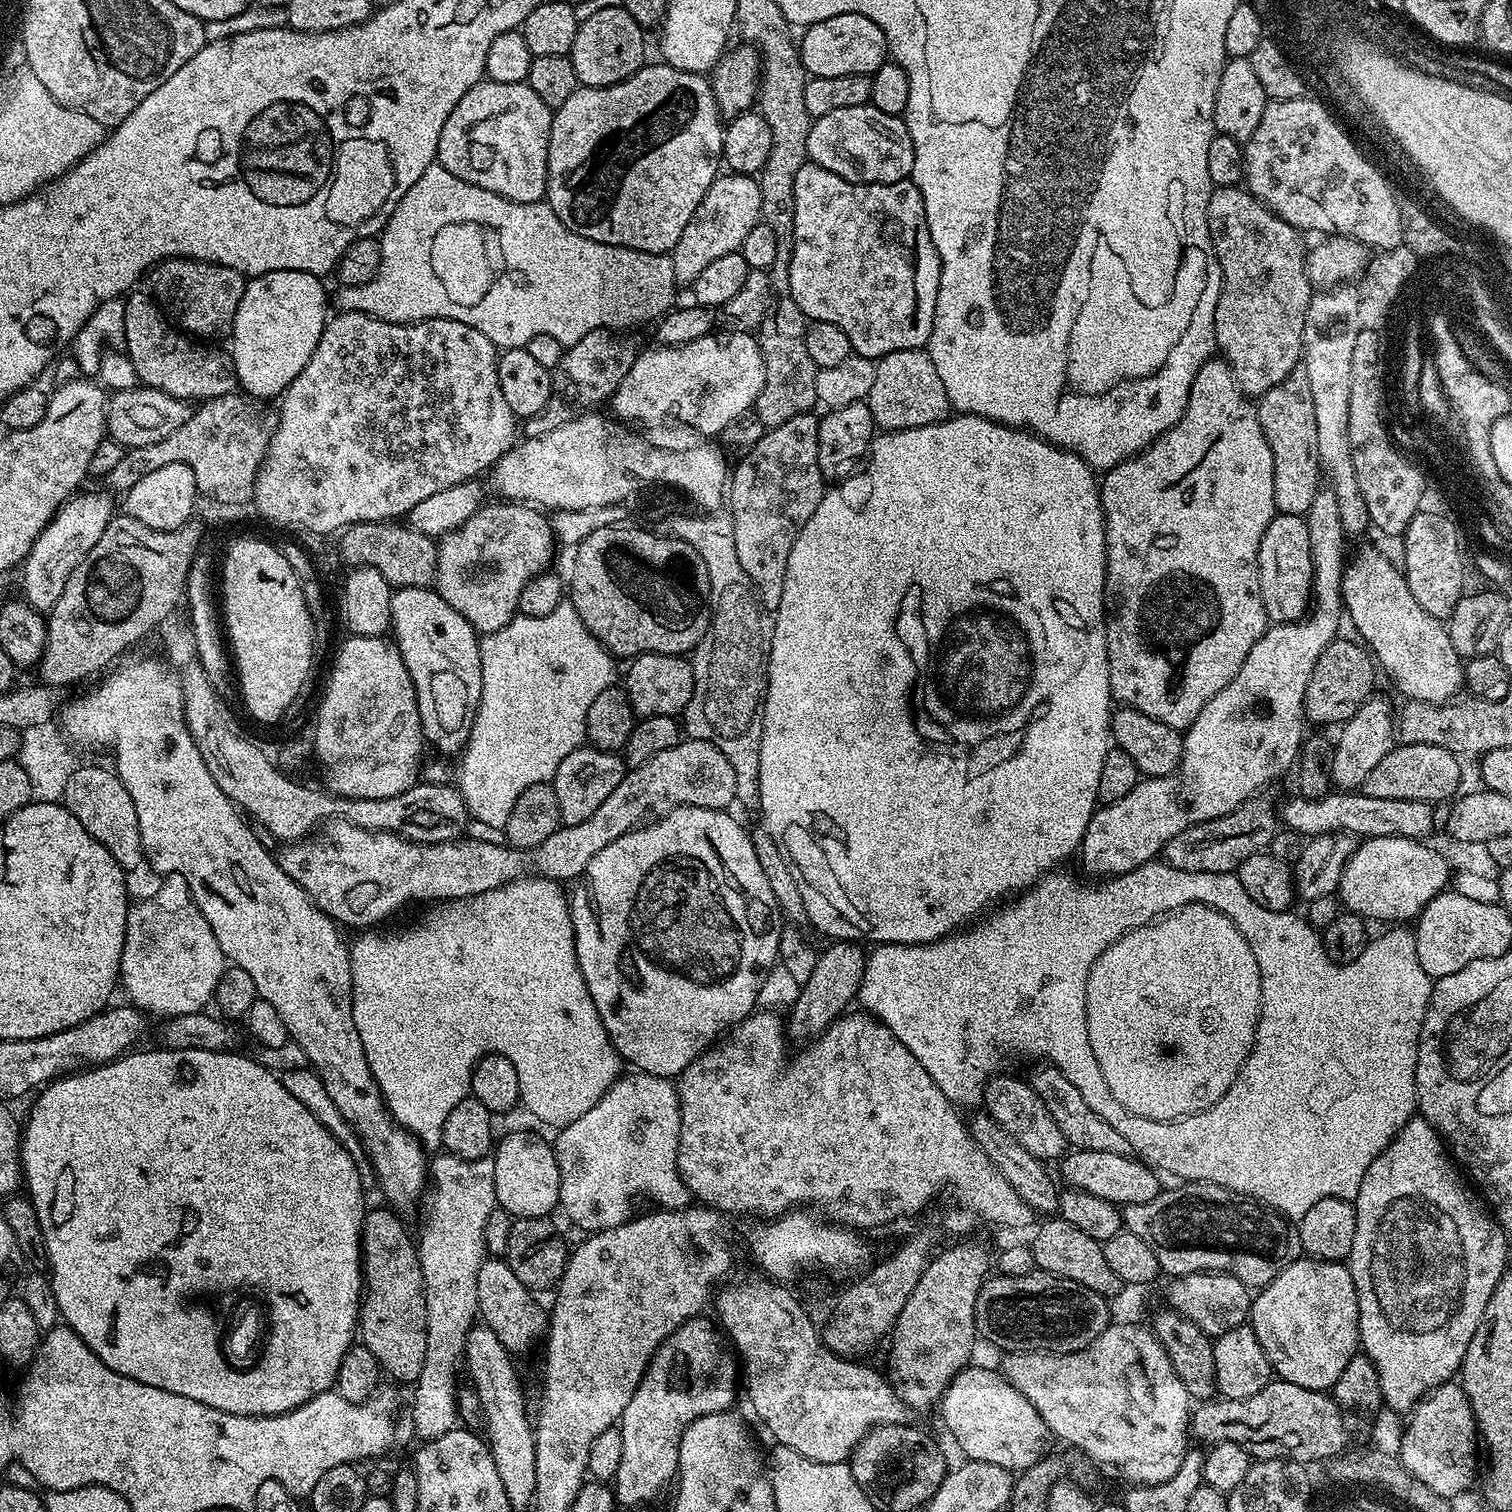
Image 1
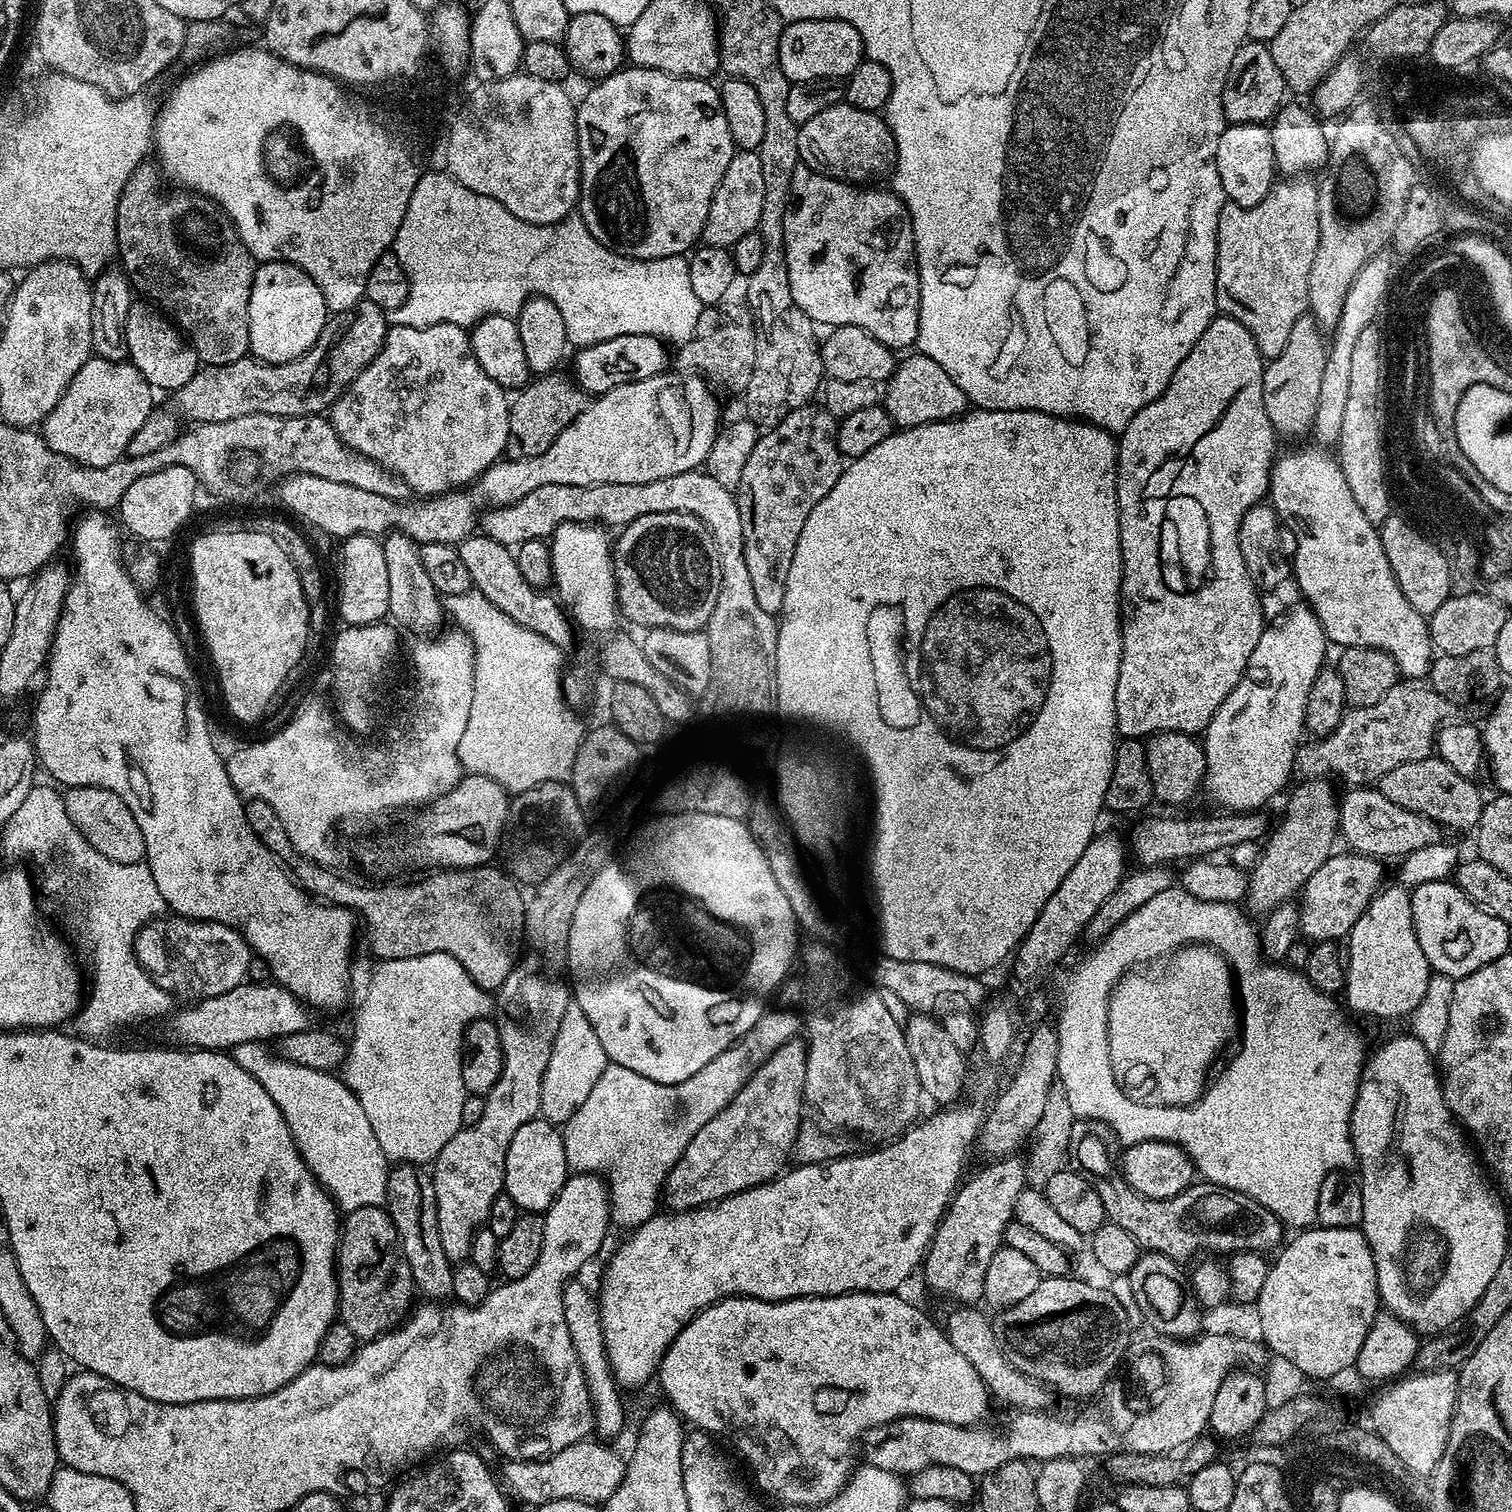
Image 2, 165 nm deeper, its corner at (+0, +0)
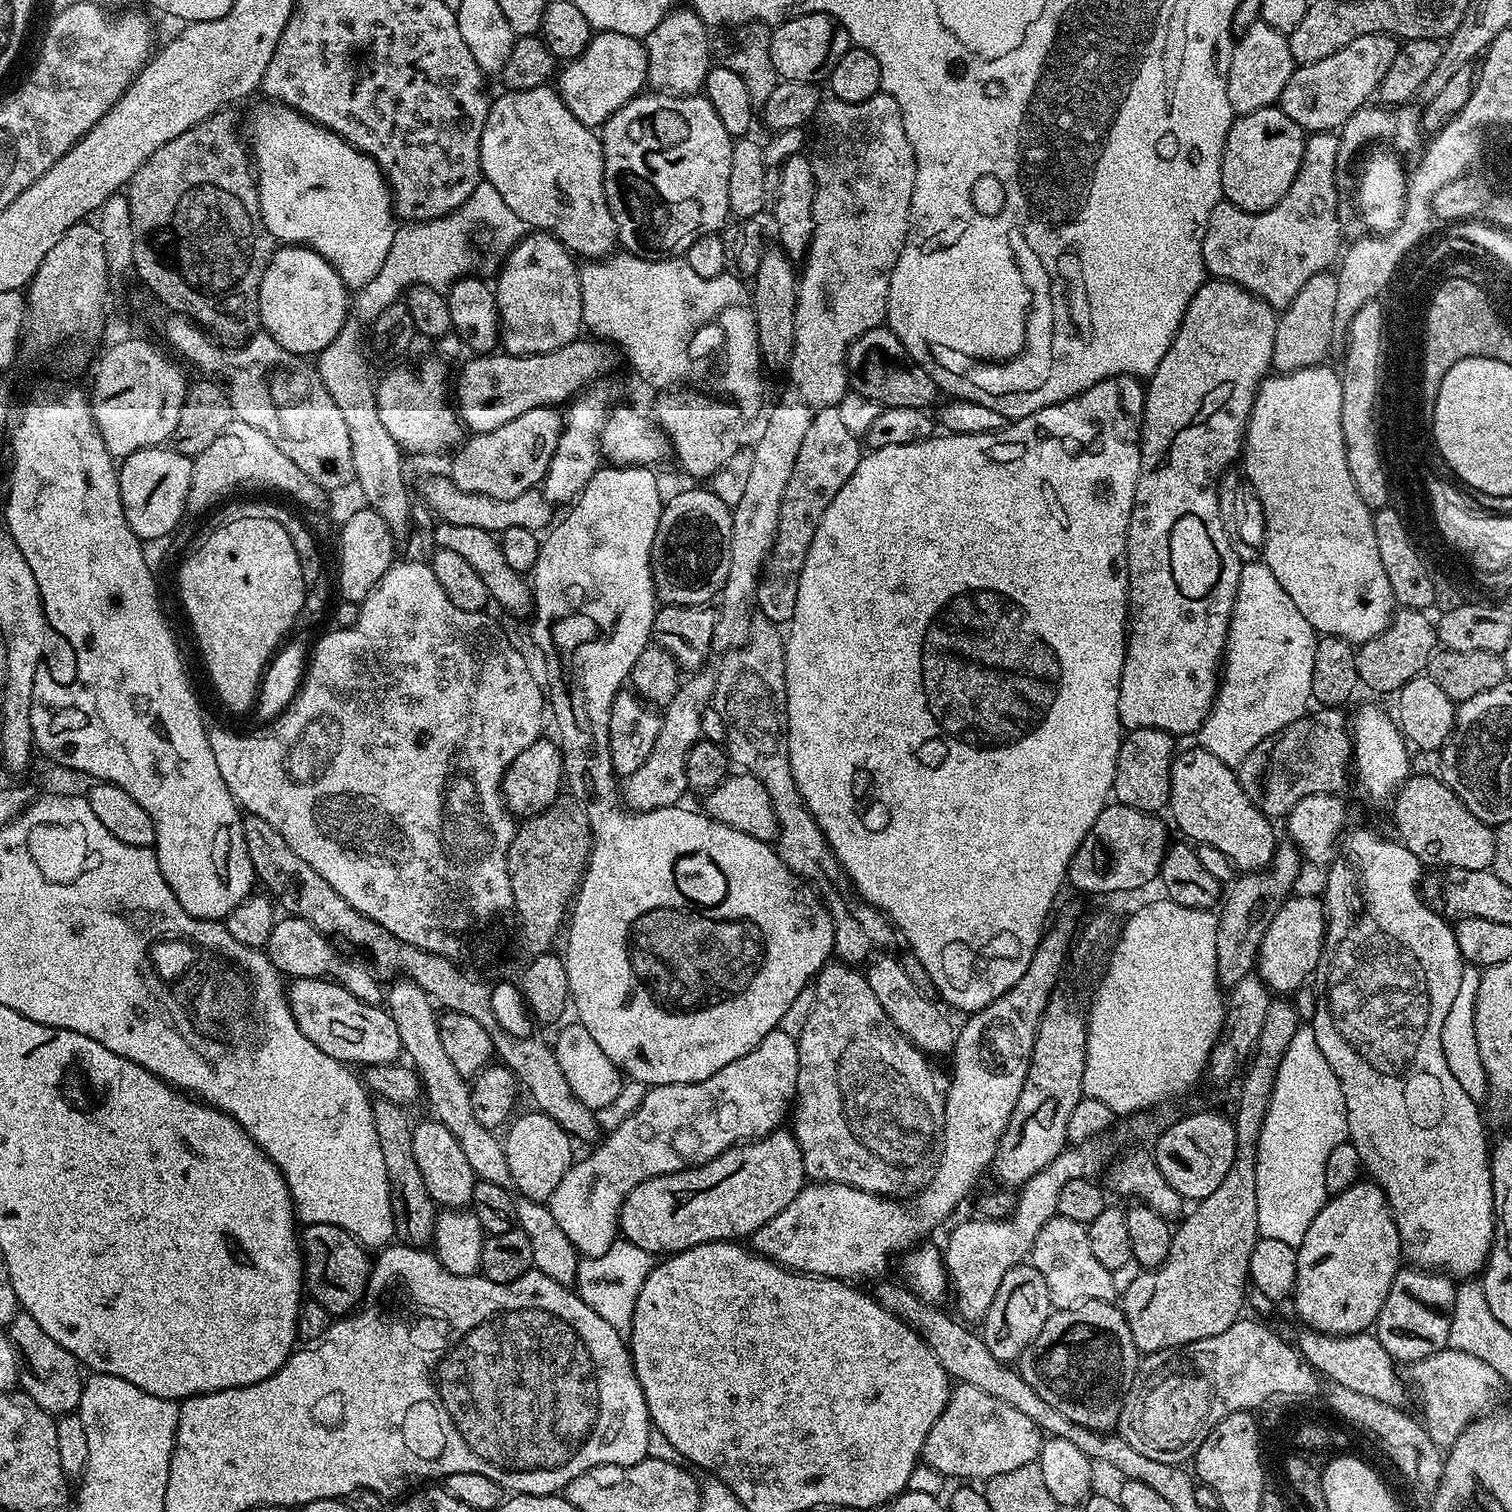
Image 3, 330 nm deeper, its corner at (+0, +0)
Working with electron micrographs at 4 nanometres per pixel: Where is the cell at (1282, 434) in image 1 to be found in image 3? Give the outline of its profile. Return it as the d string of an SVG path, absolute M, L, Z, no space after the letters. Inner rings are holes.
M1331 271L1319 272L1302 288L1287 308L1279 313L1274 334L1273 365L1281 373L1323 365L1336 336L1334 308L1338 303L1338 282Z

